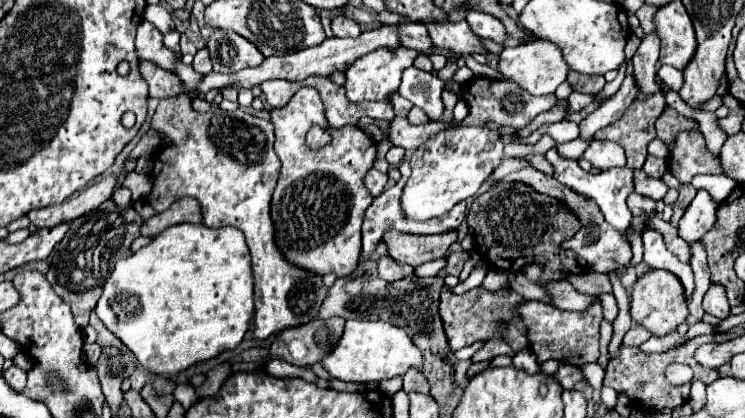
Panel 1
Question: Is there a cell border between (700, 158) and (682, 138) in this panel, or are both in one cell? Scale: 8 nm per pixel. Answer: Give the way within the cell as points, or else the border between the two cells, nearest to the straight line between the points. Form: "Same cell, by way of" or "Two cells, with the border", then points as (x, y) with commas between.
Same cell, by way of (691, 149)

